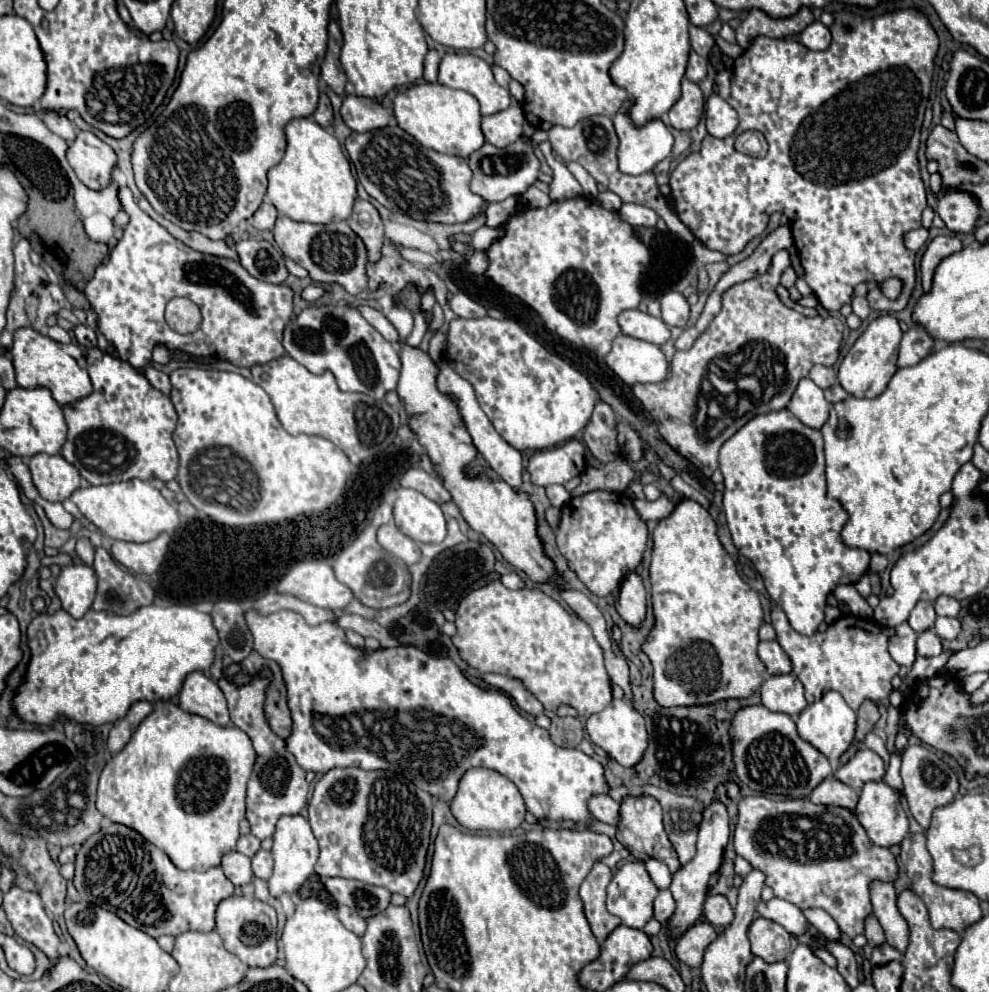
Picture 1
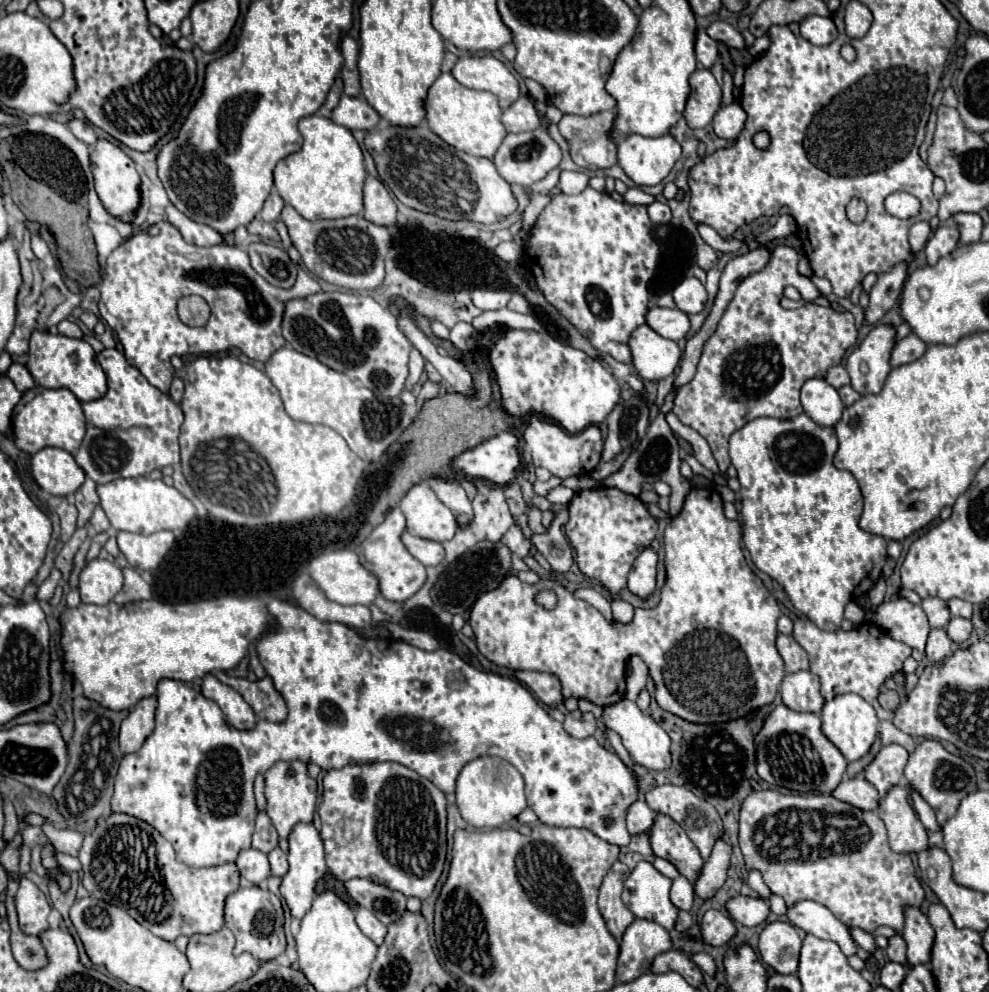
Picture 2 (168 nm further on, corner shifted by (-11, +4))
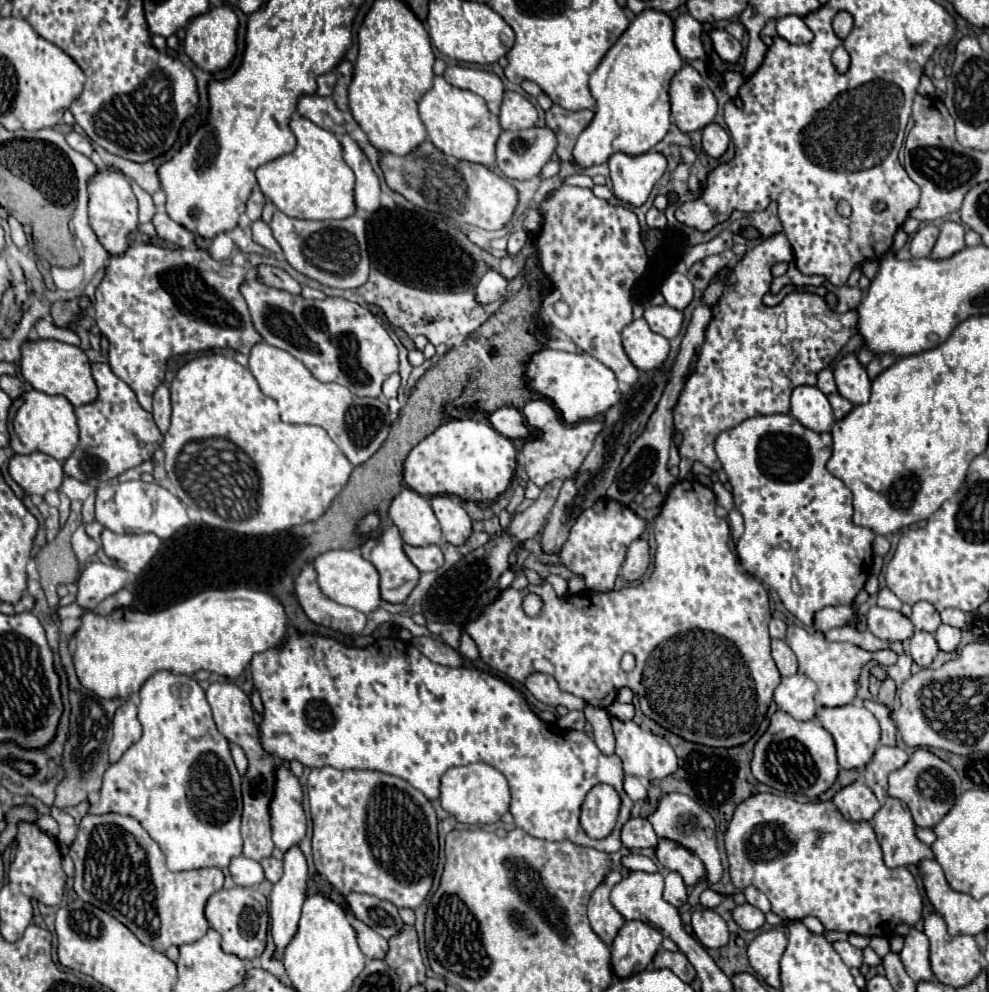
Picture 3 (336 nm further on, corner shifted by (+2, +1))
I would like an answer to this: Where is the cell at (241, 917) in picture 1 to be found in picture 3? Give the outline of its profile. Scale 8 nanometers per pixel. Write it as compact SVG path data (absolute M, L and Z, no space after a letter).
M233 887L213 893L205 905L205 917L217 933L223 937L223 951L233 953L239 959L257 959L267 945L267 909L255 899L255 889L251 887Z

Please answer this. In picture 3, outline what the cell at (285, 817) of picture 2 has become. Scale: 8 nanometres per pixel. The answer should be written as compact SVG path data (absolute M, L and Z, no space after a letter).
M279 763L275 767L275 793L269 803L273 843L283 853L299 845L307 833L305 811L303 811L303 789L299 779Z

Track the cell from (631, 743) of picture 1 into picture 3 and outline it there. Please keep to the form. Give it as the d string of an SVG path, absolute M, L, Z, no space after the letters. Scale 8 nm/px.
M611 717L611 727L613 727L615 739L617 739L615 755L623 761L625 773L641 777L641 779L663 779L675 771L677 759L675 759L673 747L667 743L667 739L663 739L651 731L643 731L633 721L621 721L617 717Z

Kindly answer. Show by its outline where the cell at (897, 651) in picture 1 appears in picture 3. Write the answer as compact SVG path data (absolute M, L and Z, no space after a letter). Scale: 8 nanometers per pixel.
M871 607L869 613L867 613L867 627L869 631L883 639L883 641L907 641L911 639L913 635L913 623L909 617L905 617L903 613L899 611L893 611L893 609L885 609L885 607Z

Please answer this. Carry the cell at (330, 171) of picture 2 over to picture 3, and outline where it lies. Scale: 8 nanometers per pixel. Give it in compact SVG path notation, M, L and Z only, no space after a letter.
M295 113L291 119L291 131L297 137L293 153L283 155L257 169L257 183L263 195L285 215L295 219L345 219L355 213L353 183L355 175L343 159L343 147L337 137Z

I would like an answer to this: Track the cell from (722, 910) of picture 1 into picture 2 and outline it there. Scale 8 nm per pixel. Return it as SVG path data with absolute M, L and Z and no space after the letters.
M736 896L736 898L732 898L726 906L728 906L730 916L732 916L736 922L748 926L748 928L754 928L754 926L762 924L762 922L768 918L768 914L770 914L770 906L768 906L768 902L762 900L762 898Z

